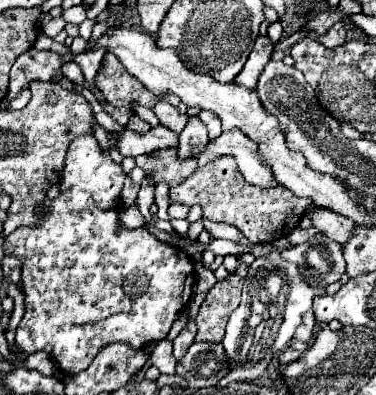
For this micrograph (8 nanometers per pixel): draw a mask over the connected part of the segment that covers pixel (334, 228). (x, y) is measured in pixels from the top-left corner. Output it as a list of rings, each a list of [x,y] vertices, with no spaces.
[[[314,209],[308,215],[314,223],[316,229],[320,229],[328,239],[340,243],[344,247],[344,243],[348,243],[348,239],[352,239],[352,231],[356,227],[352,227],[352,221],[348,217],[336,215],[334,211],[324,211],[324,209]]]

